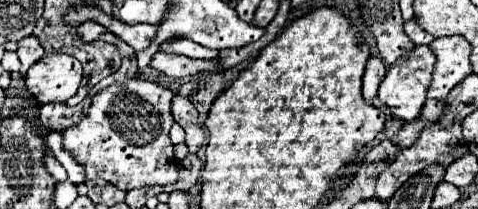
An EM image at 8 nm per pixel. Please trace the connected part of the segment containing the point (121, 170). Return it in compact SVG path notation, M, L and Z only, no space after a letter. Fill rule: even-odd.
M128 79L126 83L118 83L108 87L102 93L96 93L88 115L74 127L64 131L64 147L74 155L78 163L86 167L86 179L104 179L116 185L122 191L130 191L142 185L168 185L178 179L176 163L174 163L174 145L168 137L170 127L174 125L172 117L172 99L174 93L166 87L150 83L146 79Z

